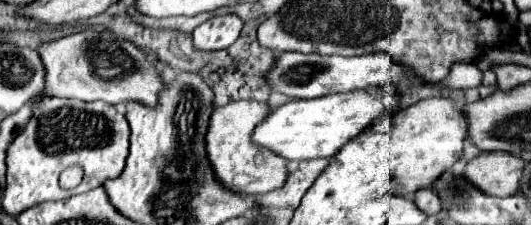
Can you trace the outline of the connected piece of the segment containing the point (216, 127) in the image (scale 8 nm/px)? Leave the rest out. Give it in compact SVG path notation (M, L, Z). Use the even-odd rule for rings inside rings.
M236 101L228 103L224 107L218 107L210 115L208 131L206 131L206 151L208 161L212 163L212 171L216 175L216 181L232 191L238 191L240 195L260 195L268 193L272 189L278 189L284 185L288 177L288 161L274 155L272 151L258 149L250 141L250 133L260 123L260 119L266 117L268 105L256 103L256 101Z

